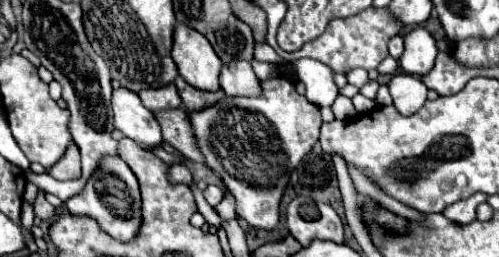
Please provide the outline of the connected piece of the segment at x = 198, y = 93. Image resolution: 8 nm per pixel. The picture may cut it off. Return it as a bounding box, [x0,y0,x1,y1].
[175,76,225,112]

